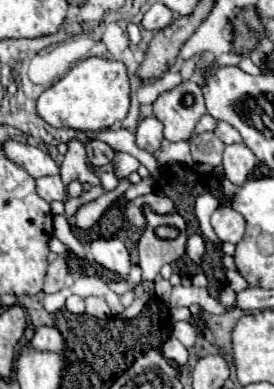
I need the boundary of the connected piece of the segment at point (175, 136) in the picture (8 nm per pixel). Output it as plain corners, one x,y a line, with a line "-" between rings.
181,82
153,102
153,114
163,122
163,136
169,142
187,140
199,118
205,114
203,100
197,100
197,94
203,93
195,90
195,82

